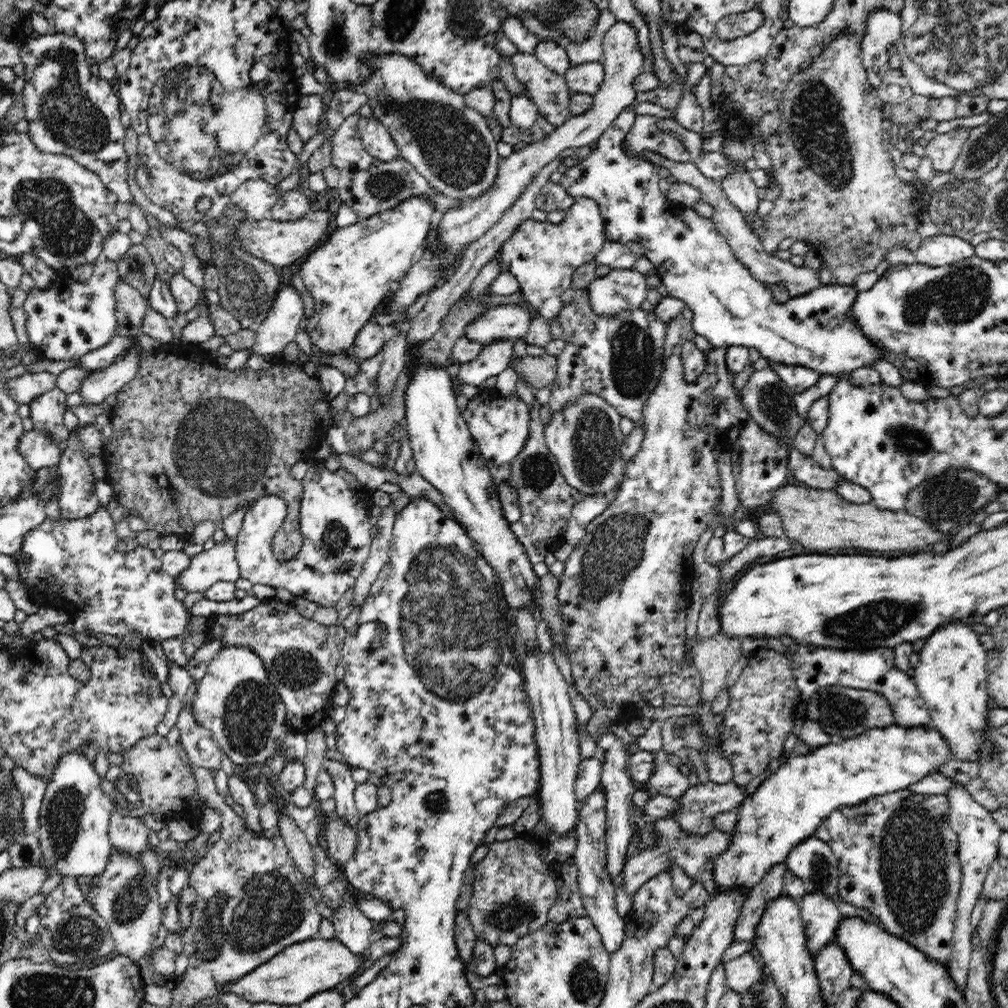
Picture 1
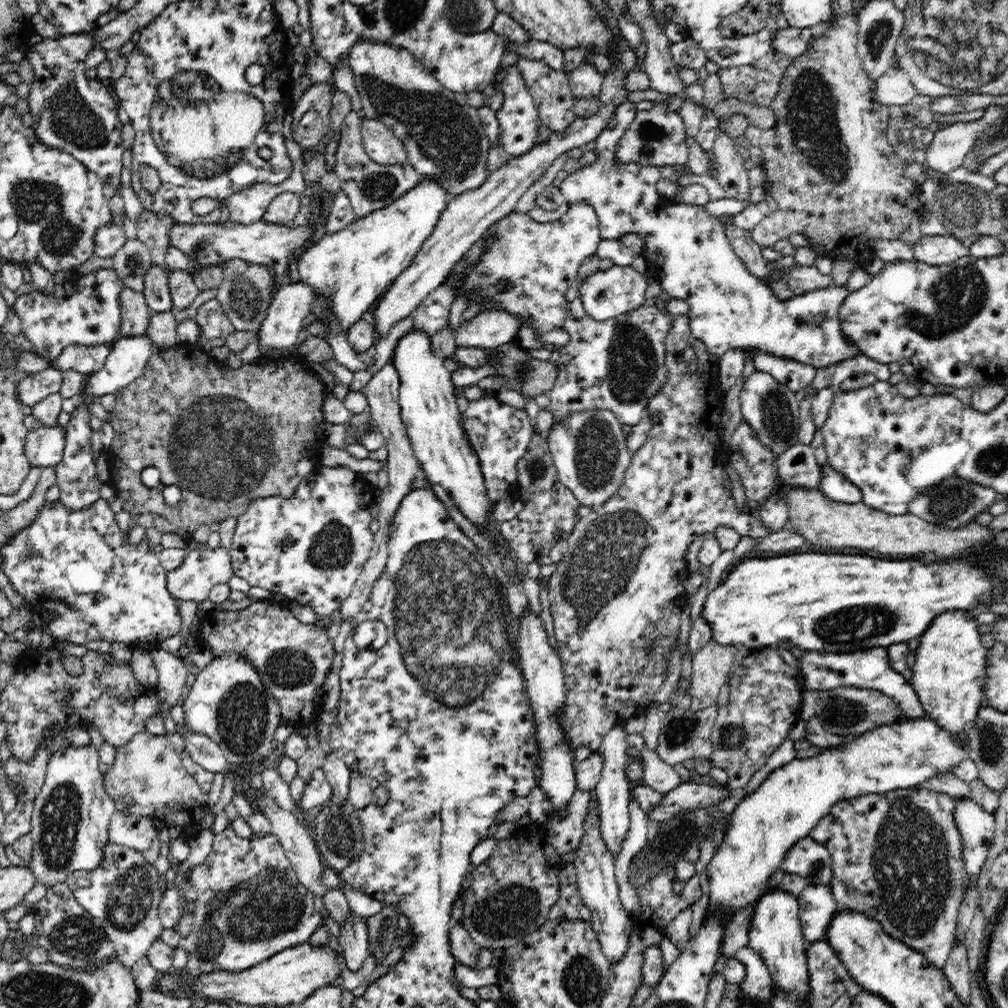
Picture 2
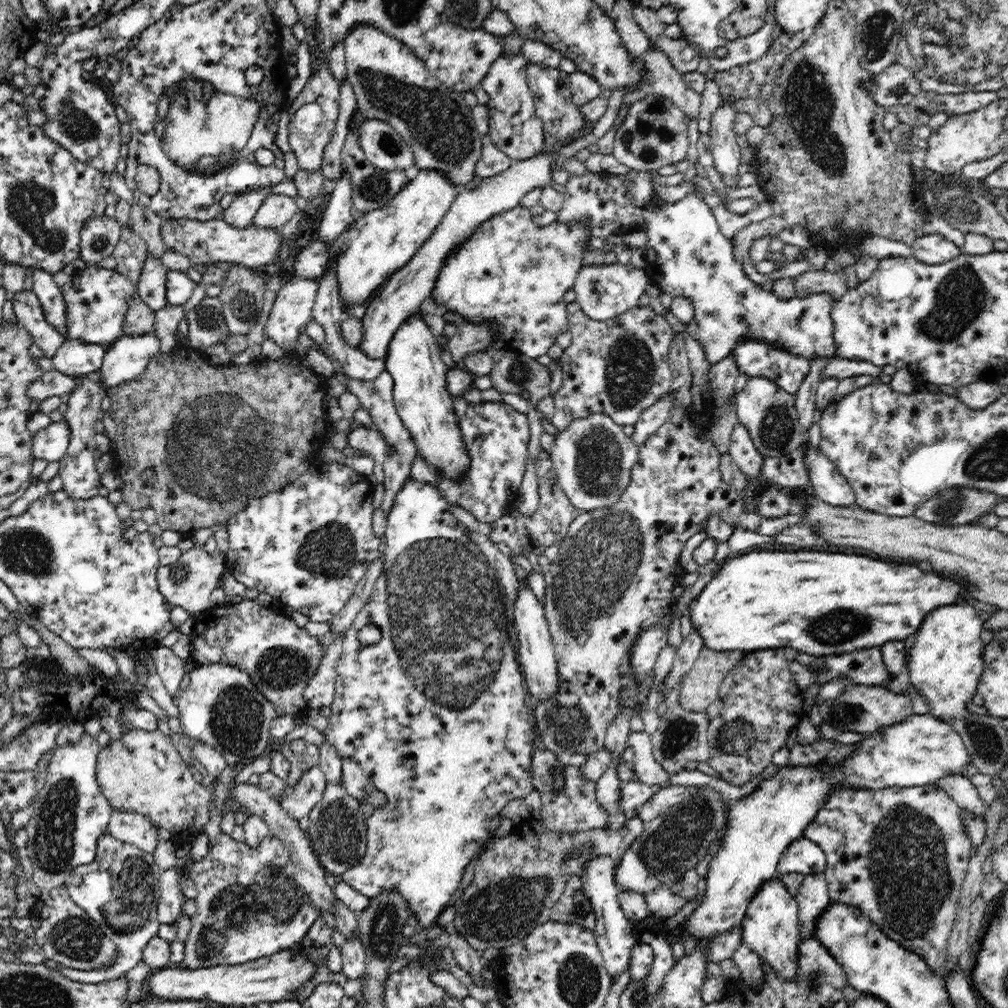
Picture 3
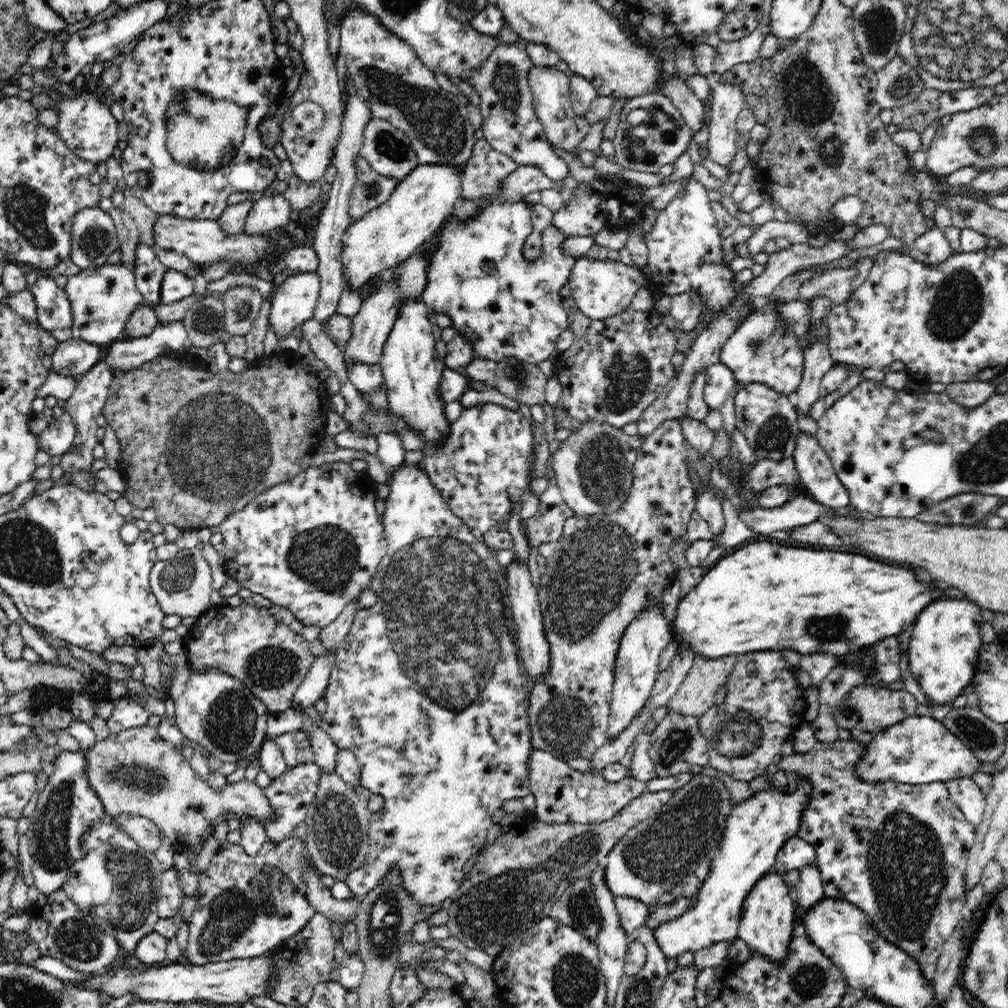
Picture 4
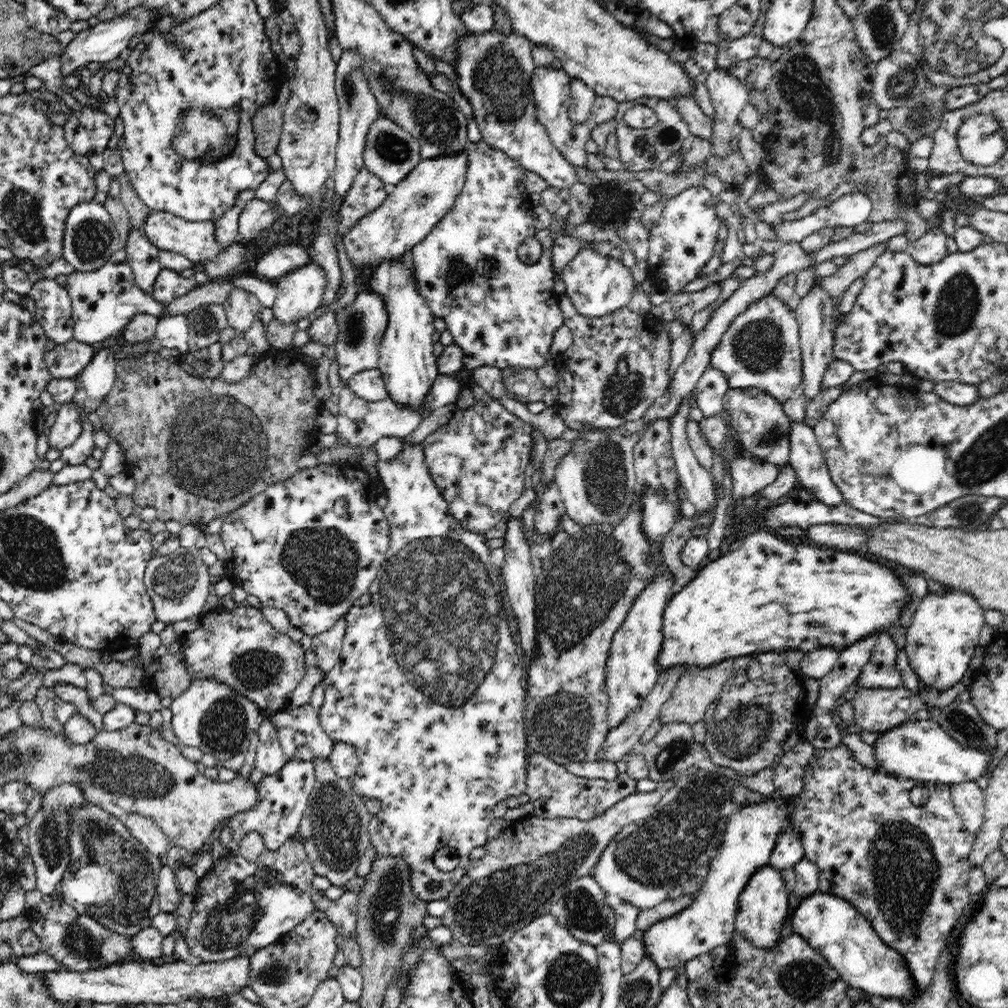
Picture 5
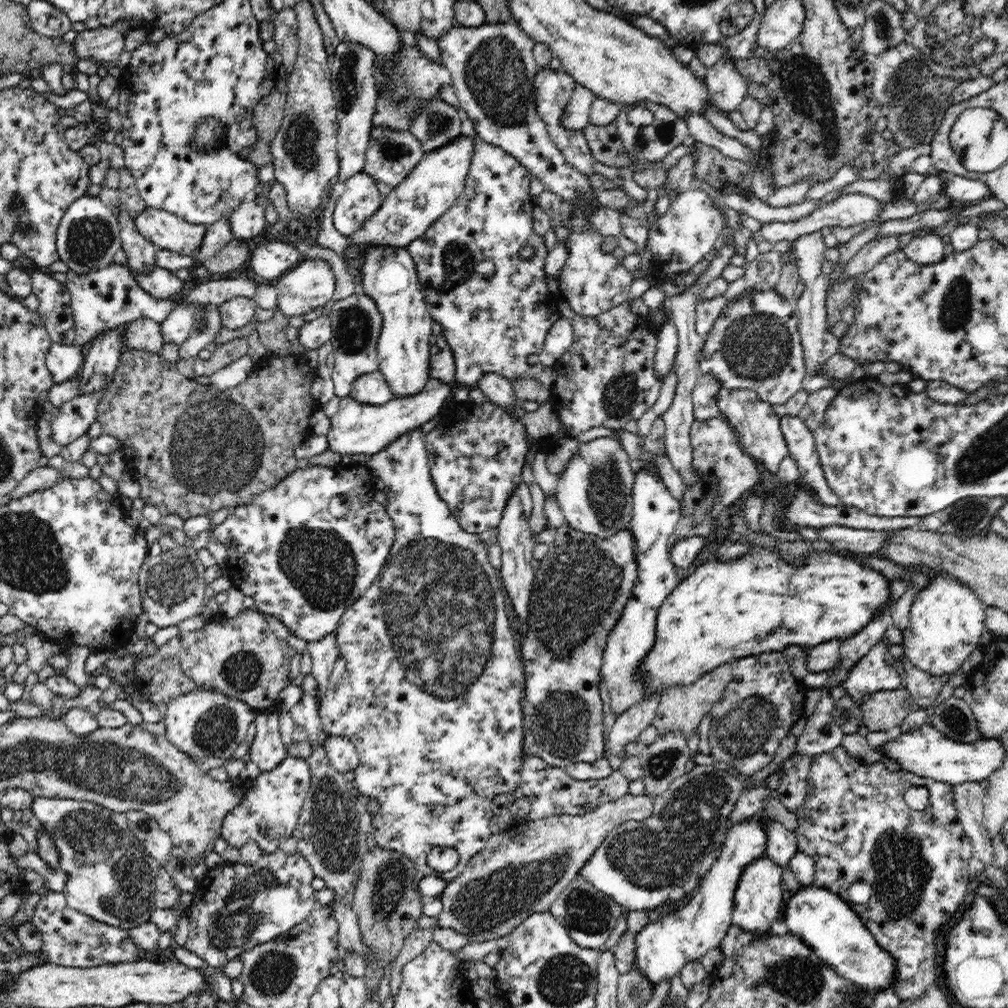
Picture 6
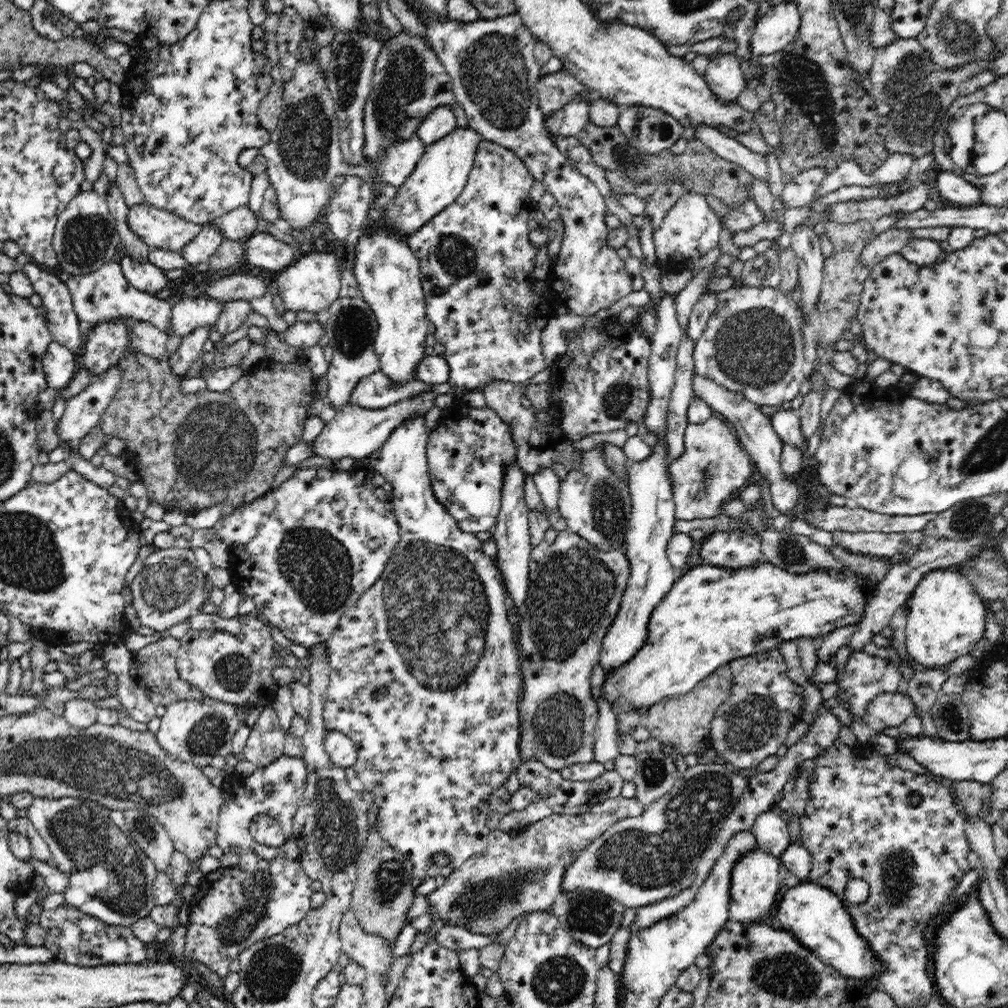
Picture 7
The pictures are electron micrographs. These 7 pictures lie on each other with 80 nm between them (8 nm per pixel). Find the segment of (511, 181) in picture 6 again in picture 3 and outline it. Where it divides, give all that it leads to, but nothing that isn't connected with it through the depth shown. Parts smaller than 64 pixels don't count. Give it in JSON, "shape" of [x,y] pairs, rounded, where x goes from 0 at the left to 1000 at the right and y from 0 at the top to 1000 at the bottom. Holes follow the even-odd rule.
{"shape":[[[483,134],[479,135],[477,141],[477,157],[471,164],[470,178],[460,184],[457,187],[458,188],[467,189],[476,185],[480,179],[490,177],[490,175],[494,175],[494,173],[500,173],[500,171],[510,163],[510,160],[506,158],[502,152],[497,151],[490,145]],[[516,202],[480,218],[452,249],[440,256],[425,295],[429,295],[431,301],[442,305],[442,310],[455,312],[460,318],[486,322],[490,326],[490,339],[484,345],[504,346],[533,357],[544,351],[555,331],[563,328],[563,293],[569,284],[581,249],[580,243],[585,236],[586,232],[575,223],[550,219],[544,224],[534,225],[528,219],[525,206]]]}

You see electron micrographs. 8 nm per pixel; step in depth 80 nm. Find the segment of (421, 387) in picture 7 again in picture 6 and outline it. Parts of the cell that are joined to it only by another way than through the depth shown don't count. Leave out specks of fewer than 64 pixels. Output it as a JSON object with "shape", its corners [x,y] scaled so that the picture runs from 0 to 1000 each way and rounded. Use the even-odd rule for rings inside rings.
{"shape":[[[377,367],[366,370],[361,371],[351,379],[350,386],[347,386],[346,389],[347,394],[351,395],[352,398],[369,403],[377,403],[393,395]]]}

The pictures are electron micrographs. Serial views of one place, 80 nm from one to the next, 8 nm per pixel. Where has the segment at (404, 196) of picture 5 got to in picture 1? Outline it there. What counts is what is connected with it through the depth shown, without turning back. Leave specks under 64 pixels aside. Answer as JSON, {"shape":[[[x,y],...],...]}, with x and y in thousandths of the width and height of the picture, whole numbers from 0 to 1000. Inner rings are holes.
{"shape":[[[407,194],[387,208],[379,208],[343,226],[333,227],[321,242],[304,254],[298,272],[313,300],[313,312],[304,323],[312,347],[338,352],[341,351],[339,347],[349,345],[349,339],[357,325],[367,318],[369,312],[377,309],[378,304],[389,293],[387,282],[403,272],[421,244],[429,228],[427,224],[431,210],[433,205],[428,196]]]}

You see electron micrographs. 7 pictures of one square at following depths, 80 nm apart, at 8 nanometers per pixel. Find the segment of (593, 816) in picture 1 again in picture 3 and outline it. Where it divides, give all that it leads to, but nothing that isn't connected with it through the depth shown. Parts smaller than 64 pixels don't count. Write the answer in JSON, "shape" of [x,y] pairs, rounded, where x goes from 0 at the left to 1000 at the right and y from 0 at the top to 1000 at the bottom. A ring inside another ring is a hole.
{"shape":[[[606,850],[591,851],[580,859],[580,864],[577,864],[574,869],[578,883],[591,906],[589,931],[599,953],[599,961],[607,975],[621,962],[626,940],[632,936],[630,931],[632,921],[623,914],[613,895],[614,883],[611,882],[611,874],[609,874],[609,859],[610,855]]]}

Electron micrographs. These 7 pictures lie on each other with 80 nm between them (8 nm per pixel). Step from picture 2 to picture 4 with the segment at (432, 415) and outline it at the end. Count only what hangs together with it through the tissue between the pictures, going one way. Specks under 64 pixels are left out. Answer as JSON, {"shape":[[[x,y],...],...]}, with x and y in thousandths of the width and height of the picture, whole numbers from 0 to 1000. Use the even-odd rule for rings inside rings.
{"shape":[[[403,296],[395,304],[395,315],[391,317],[391,323],[381,339],[378,358],[376,359],[380,370],[380,379],[384,391],[386,405],[395,413],[398,413],[411,427],[417,427],[420,431],[420,438],[437,437],[442,427],[446,427],[446,420],[440,414],[440,398],[435,390],[437,377],[440,369],[439,356],[433,352],[433,336],[429,325],[431,318],[427,313],[427,307],[418,296]]]}

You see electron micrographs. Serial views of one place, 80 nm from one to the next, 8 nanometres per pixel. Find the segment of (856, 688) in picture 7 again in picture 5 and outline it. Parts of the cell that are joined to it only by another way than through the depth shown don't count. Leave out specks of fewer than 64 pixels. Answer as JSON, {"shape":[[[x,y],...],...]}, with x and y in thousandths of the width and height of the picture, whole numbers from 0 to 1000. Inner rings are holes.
{"shape":[[[875,628],[847,678],[853,684],[888,684],[895,682],[893,667],[889,663],[891,643],[881,628]]]}

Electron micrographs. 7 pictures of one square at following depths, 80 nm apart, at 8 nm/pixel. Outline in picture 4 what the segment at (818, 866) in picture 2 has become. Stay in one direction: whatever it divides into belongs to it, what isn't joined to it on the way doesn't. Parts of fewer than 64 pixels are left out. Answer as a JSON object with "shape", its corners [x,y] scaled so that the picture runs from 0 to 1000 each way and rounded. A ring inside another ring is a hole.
{"shape":[[[792,829],[782,831],[774,841],[767,863],[776,866],[794,863],[798,859],[809,858],[809,843]]]}

